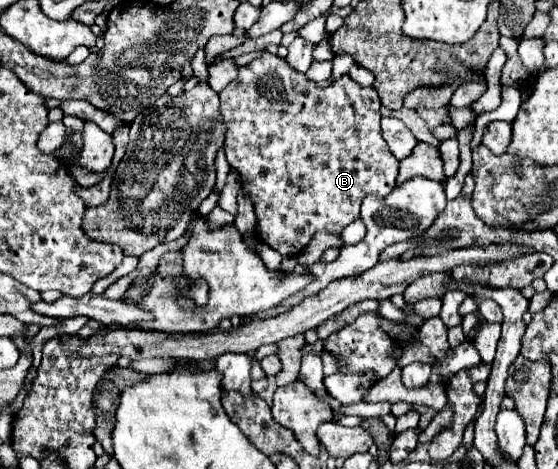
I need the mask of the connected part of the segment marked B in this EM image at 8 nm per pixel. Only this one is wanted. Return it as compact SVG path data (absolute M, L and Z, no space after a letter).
M263 51L263 55L259 59L253 59L249 65L245 67L239 67L239 73L237 77L219 93L219 99L221 99L221 115L225 119L225 125L227 125L227 137L225 137L225 155L227 155L227 161L229 165L239 173L239 179L241 179L241 187L251 195L251 199L255 201L255 215L257 215L257 227L255 227L255 233L257 237L269 245L271 249L275 249L277 253L281 255L289 255L289 257L295 257L297 253L301 253L311 237L317 233L317 231L329 231L329 233L341 233L351 221L359 219L359 207L361 207L361 201L363 197L367 197L369 193L375 193L375 195L389 195L391 189L395 187L395 177L397 177L397 169L399 169L399 161L395 159L395 155L389 151L383 135L381 135L381 127L379 127L379 121L381 121L381 113L379 113L379 97L377 97L377 91L373 91L373 87L361 87L357 85L355 81L349 79L349 75L343 75L339 81L319 89L317 83L313 81L307 81L303 73L297 73L293 71L285 59L279 59L277 55L271 55L267 51Z

